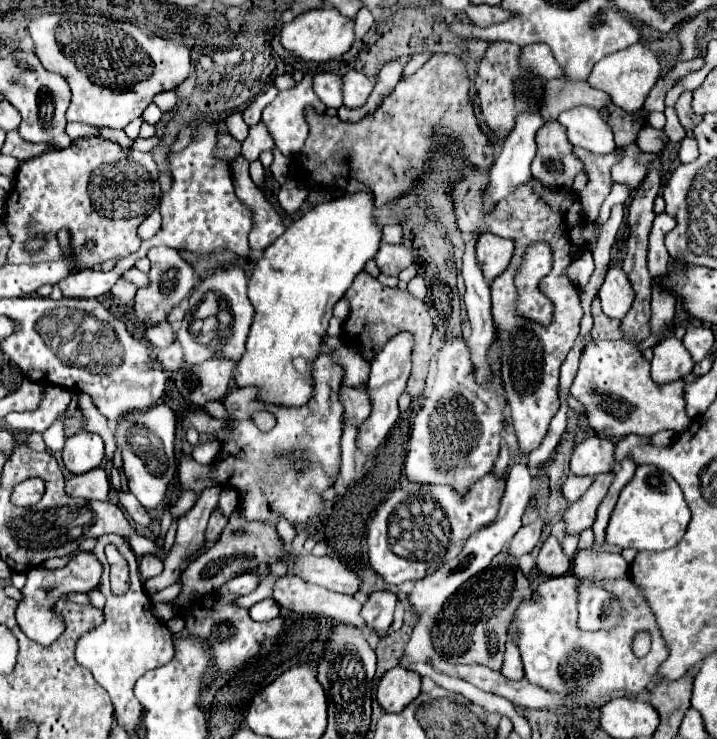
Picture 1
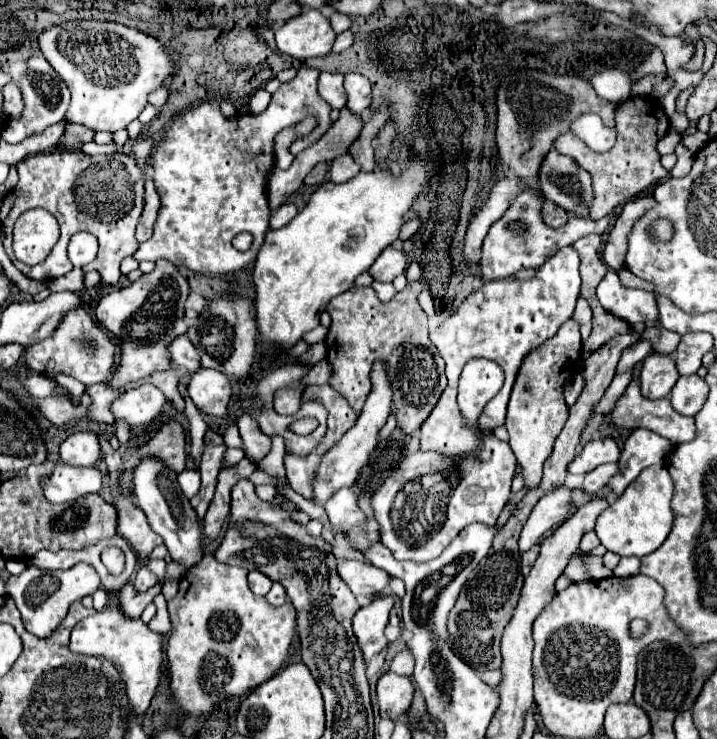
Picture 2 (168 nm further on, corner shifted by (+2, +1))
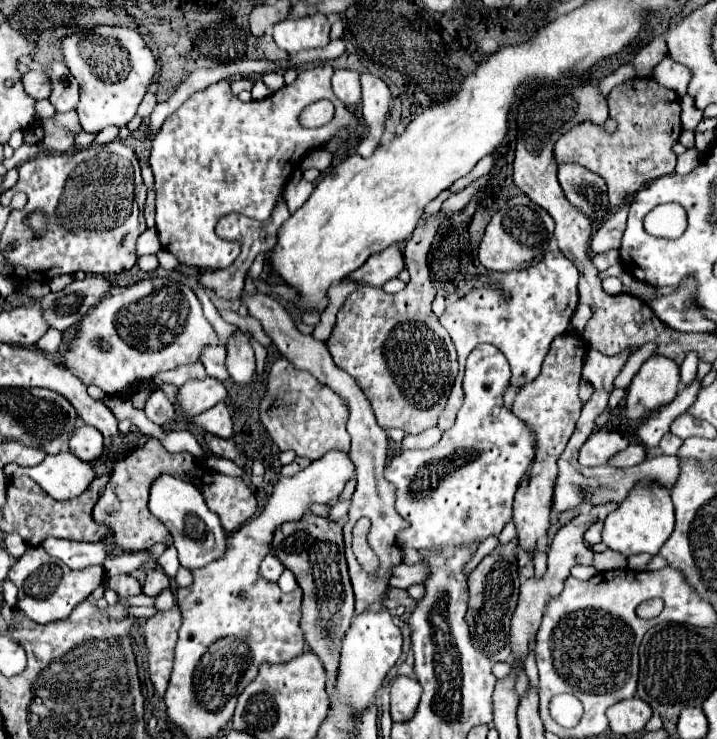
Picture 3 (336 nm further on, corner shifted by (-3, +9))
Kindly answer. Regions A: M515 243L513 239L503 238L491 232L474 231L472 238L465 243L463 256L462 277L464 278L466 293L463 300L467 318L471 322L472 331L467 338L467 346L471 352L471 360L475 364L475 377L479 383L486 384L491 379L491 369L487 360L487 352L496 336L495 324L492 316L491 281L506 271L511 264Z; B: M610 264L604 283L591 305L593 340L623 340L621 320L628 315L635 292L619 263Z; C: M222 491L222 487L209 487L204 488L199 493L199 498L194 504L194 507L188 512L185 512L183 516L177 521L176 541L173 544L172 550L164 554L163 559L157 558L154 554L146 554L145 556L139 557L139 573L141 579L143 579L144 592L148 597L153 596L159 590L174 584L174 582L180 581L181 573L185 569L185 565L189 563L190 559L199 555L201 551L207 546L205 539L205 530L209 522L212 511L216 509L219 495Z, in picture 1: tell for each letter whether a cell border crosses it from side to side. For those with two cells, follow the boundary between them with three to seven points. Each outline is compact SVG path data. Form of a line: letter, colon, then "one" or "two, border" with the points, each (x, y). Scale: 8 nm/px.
A: two, border (482, 234), (477, 238), (475, 244), (475, 256), (481, 272), (489, 282)
B: two, border (598, 296), (600, 308), (609, 317), (620, 321)
C: two, border (163, 559), (162, 571), (144, 580)

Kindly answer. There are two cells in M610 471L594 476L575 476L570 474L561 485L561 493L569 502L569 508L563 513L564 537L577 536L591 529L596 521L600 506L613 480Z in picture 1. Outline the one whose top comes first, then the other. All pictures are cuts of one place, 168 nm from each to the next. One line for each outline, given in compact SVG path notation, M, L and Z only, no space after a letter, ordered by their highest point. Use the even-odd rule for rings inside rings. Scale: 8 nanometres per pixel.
M610 471L595 477L594 483L577 502L569 503L569 508L563 513L564 537L577 536L586 529L591 529L596 521L600 506L613 480L614 474Z
M570 474L561 485L561 493L569 503L577 502L594 483L594 476L575 476Z

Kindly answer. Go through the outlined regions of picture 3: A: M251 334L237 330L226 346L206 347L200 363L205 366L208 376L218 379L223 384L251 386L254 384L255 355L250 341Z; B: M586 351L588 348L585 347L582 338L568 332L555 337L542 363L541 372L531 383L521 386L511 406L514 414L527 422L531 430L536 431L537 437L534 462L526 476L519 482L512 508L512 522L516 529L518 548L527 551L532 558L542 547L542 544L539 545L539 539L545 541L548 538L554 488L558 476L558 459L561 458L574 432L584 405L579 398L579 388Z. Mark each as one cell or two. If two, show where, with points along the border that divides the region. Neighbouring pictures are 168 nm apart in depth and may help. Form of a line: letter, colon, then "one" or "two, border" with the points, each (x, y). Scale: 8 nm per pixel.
A: two, border (226, 346), (225, 365), (234, 383)
B: one

